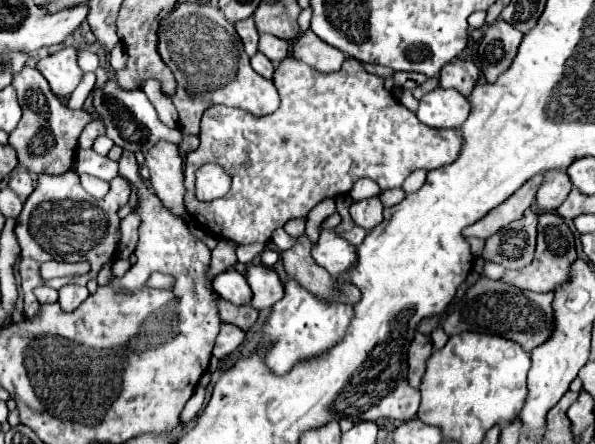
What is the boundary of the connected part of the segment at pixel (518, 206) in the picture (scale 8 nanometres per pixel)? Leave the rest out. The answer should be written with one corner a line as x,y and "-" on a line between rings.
536,174
536,178
530,178
520,190
516,190
516,194
512,194
500,206
492,208
482,220
468,226
462,234
486,240
488,236
492,236
502,226
518,220
524,214
524,210
534,204
534,198
536,198
536,192
538,192
538,188
542,184
542,178
544,178
544,174

